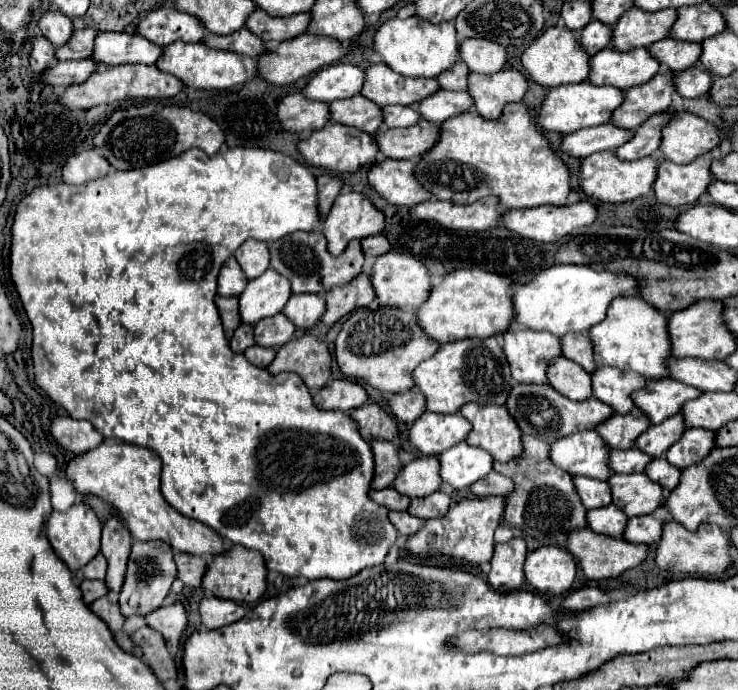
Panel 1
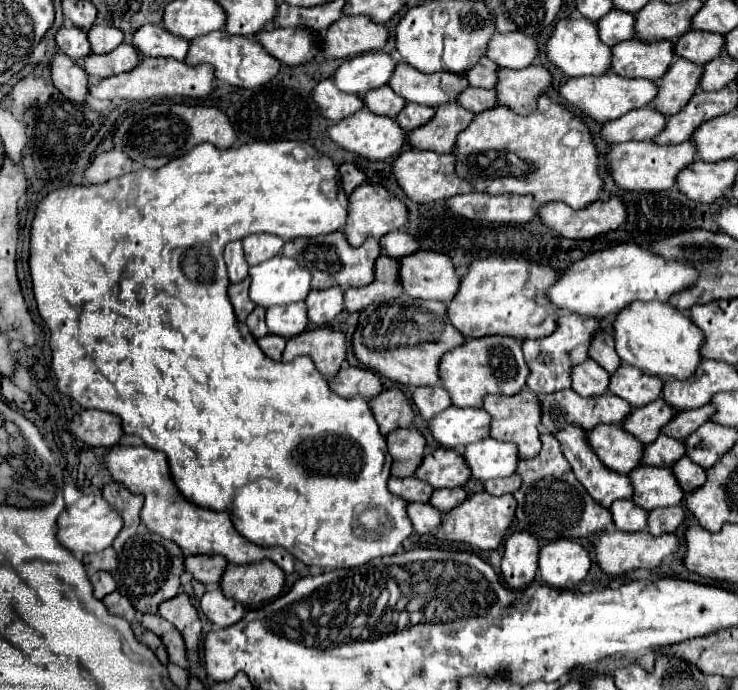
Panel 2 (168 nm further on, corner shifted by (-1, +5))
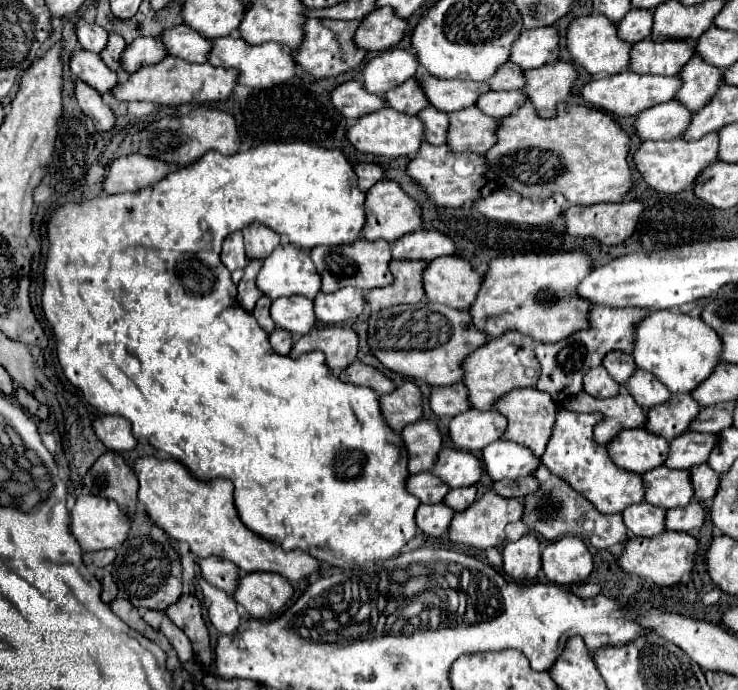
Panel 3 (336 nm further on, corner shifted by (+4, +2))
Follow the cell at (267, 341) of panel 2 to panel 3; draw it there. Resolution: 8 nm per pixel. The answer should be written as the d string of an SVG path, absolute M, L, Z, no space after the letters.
M275 329L273 335L269 335L269 343L271 343L271 349L275 353L289 355L291 345L293 345L293 339L291 339L291 335L285 329Z

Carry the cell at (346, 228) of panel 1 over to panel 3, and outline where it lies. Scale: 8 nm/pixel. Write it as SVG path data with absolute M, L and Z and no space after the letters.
M379 181L365 193L365 225L359 233L365 241L385 239L393 243L397 237L419 229L421 225L421 209L419 205L399 187L395 181Z

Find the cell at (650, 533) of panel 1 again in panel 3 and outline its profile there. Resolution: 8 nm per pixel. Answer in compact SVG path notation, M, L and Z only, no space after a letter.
M693 499L687 507L669 509L665 515L665 529L667 531L697 531L703 525L705 509L703 505Z

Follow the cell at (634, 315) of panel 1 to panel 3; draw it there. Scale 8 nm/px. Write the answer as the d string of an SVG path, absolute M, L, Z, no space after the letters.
M661 309L649 313L635 325L635 347L631 349L631 357L637 369L649 371L659 377L671 393L689 393L703 379L707 379L713 367L719 363L721 339L717 333L705 325L699 317L683 315L671 309Z

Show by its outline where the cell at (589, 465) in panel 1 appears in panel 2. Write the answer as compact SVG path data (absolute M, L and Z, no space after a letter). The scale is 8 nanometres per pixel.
M620 424L596 426L592 432L588 432L588 440L598 458L610 466L610 470L626 468L622 470L622 474L626 474L628 470L634 470L638 464L642 464L642 450L646 444L636 440Z

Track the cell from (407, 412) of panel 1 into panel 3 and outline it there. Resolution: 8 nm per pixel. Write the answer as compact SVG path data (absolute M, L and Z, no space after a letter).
M455 383L433 389L429 395L429 407L437 417L455 417L457 413L467 411L471 405L467 401L465 385Z

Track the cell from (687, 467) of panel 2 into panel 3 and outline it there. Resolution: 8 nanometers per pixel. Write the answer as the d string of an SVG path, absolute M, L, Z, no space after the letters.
M693 465L689 469L691 473L691 483L693 483L693 491L695 491L695 497L699 501L711 501L713 499L713 493L717 491L717 481L719 481L719 475L713 473L713 469L709 469L709 465Z

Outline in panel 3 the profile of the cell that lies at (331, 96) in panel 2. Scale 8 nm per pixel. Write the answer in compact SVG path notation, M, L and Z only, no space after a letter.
M347 81L337 85L329 95L333 107L349 121L355 121L367 113L385 107L385 99L373 93L365 93L359 81Z

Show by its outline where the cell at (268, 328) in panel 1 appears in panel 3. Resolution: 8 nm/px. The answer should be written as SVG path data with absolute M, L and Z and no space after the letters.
M281 297L271 305L271 317L279 329L303 337L315 327L313 303L307 297Z

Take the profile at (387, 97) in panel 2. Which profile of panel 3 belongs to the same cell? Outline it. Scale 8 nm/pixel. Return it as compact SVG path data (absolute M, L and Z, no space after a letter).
M409 79L409 81L389 89L385 93L385 103L387 103L387 107L391 107L395 111L401 111L405 115L417 115L421 109L429 107L429 101L421 93L415 79Z

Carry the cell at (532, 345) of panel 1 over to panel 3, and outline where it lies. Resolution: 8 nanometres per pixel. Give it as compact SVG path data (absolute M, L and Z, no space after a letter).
M591 307L587 321L589 327L575 331L563 341L557 343L537 343L535 345L535 357L541 363L539 381L535 389L541 389L551 395L555 403L561 403L563 399L571 397L573 393L581 391L581 379L585 371L601 365L601 357L609 353L611 349L629 351L633 347L633 325L635 321L641 321L647 311L643 309L609 309L609 307Z

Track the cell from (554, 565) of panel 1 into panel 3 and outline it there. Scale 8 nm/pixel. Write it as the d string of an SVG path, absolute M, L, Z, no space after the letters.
M567 535L543 549L541 565L545 577L551 579L551 583L573 585L583 583L589 577L593 559L583 539Z

